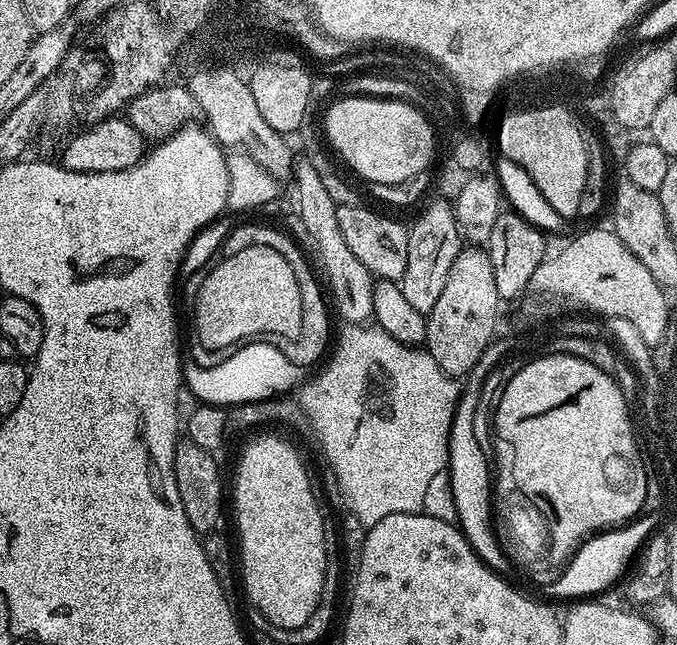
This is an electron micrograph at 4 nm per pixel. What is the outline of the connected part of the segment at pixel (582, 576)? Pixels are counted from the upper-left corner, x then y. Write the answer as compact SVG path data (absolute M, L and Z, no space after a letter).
M641 515L623 526L613 527L611 530L601 531L591 538L585 539L580 547L572 553L567 564L564 565L560 576L552 584L552 592L556 596L576 596L572 598L592 598L595 592L604 592L620 575L625 575L624 567L633 563L643 543L654 531L653 517Z

